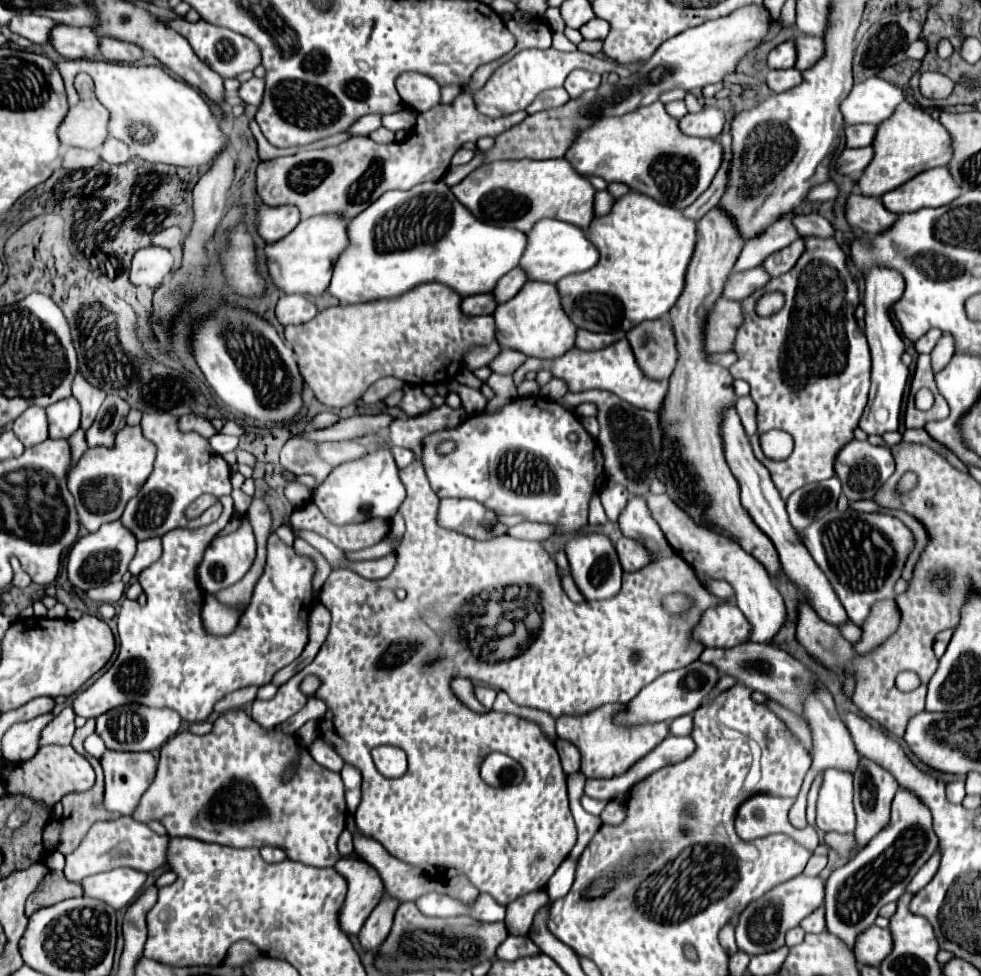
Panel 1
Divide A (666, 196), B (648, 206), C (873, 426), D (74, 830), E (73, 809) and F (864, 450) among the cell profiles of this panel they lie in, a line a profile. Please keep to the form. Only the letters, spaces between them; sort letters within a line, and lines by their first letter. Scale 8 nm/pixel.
A
B
C
D E
F

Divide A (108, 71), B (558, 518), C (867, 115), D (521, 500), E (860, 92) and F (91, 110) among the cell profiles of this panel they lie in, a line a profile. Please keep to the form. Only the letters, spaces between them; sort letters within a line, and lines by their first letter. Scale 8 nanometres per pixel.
A
B D
C E
F

